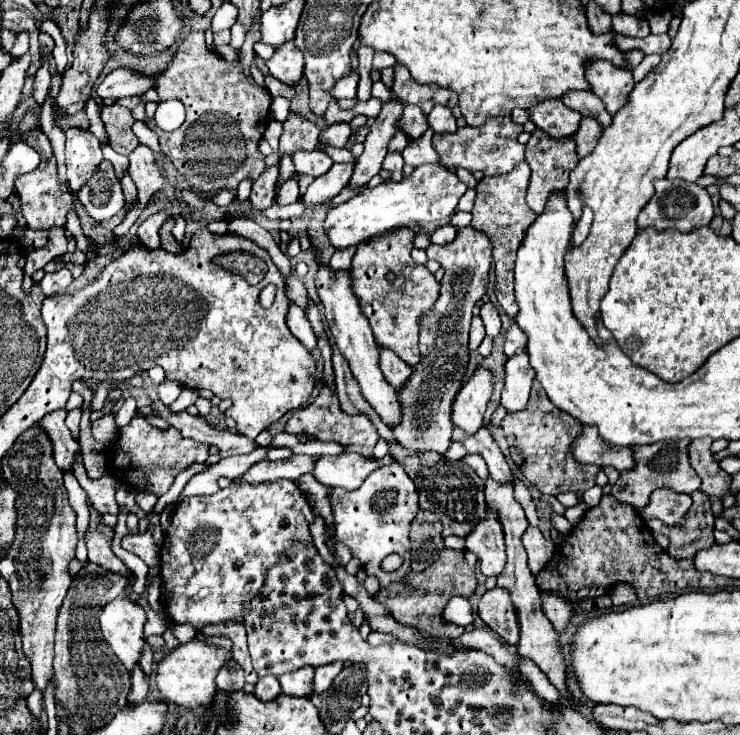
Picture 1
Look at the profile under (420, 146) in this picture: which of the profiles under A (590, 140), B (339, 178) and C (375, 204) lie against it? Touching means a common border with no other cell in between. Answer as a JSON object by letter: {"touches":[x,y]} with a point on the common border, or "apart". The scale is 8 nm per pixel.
{"A":"apart","B":"apart","C":{"touches":[427,163]}}

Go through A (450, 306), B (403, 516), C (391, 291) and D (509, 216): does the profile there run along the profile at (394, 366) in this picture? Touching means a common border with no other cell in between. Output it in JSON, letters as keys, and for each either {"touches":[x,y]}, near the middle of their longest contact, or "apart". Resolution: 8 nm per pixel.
{"A":{"touches":[406,380]},"B":"apart","C":{"touches":[397,355]},"D":"apart"}

